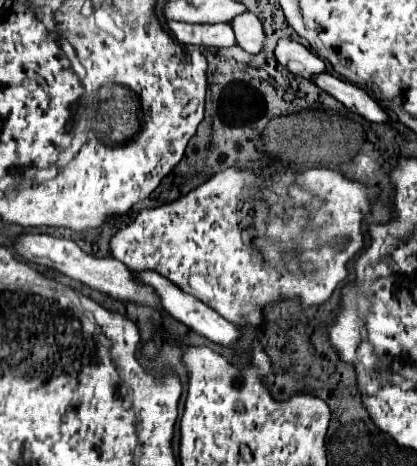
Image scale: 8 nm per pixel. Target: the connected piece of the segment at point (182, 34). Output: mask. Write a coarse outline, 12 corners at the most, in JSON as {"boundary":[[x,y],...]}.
{"boundary":[[168,20],[186,46],[234,46],[230,24]]}

